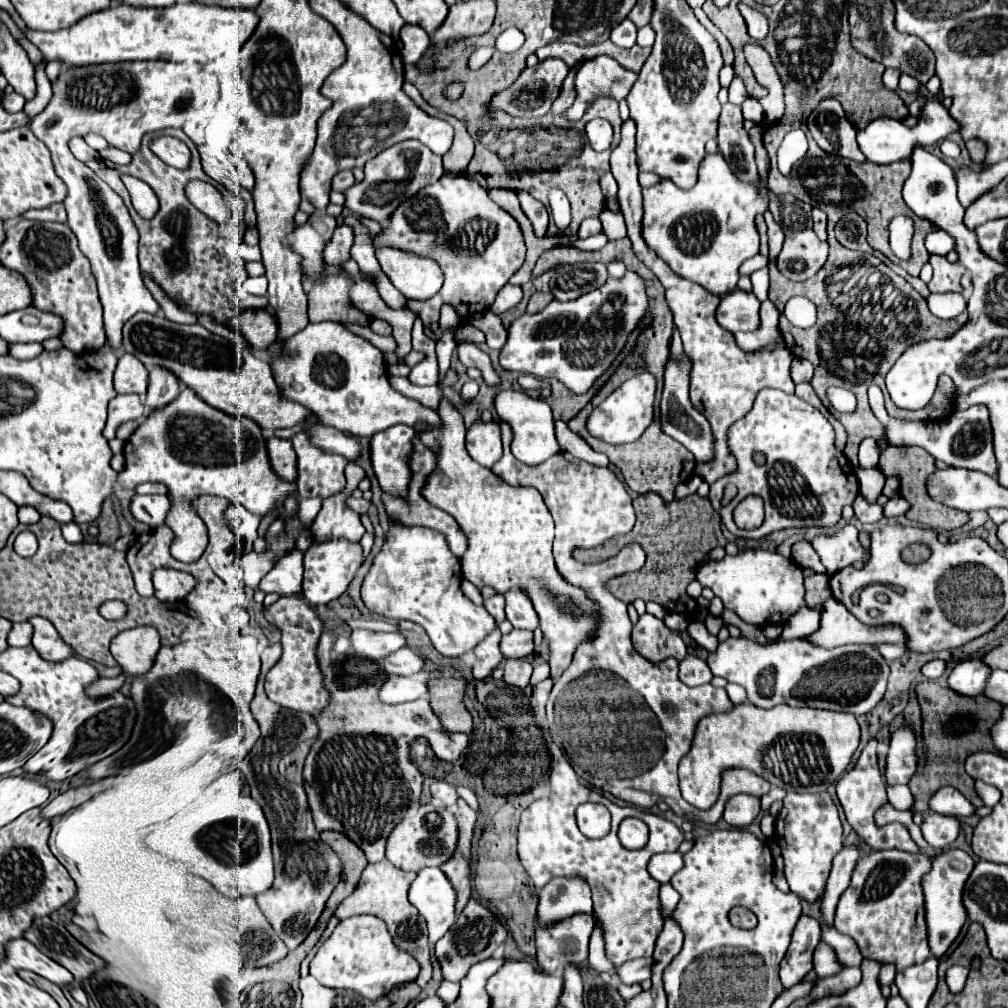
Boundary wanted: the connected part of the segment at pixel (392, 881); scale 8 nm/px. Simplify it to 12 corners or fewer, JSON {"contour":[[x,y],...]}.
{"contour":[[388,859],[364,869],[338,921],[380,917],[400,949],[424,961],[426,921],[406,897],[414,873]]}

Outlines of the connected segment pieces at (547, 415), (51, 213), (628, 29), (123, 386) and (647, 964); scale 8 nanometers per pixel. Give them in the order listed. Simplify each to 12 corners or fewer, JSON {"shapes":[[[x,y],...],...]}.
{"shapes":[[[522,391],[495,397],[512,453],[538,465],[560,451],[552,411]],[[62,203],[46,209],[26,211],[24,219],[66,223]],[[620,21],[610,31],[610,41],[622,49],[636,43],[636,25]],[[122,355],[114,373],[116,393],[144,395],[146,367]],[[634,959],[616,969],[626,985],[650,979],[654,959]]]}

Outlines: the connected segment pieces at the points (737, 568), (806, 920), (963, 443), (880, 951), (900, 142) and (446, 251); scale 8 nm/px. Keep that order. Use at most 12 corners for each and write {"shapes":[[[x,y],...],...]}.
{"shapes":[[[774,551],[702,563],[696,579],[754,627],[804,603],[802,569]],[[808,915],[798,919],[780,979],[786,989],[812,969],[822,929]],[[984,405],[942,421],[884,413],[886,447],[918,445],[952,467],[998,469]],[[874,851],[834,927],[896,971],[930,947],[922,853]],[[926,101],[914,127],[881,116],[858,131],[868,161],[910,159],[958,133],[940,101]],[[442,175],[400,203],[374,249],[428,257],[440,307],[488,309],[526,255],[520,225],[478,183]]]}

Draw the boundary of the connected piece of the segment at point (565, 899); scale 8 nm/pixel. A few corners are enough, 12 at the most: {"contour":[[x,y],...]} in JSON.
{"contour":[[558,877],[538,893],[540,921],[592,911],[590,885]]}

